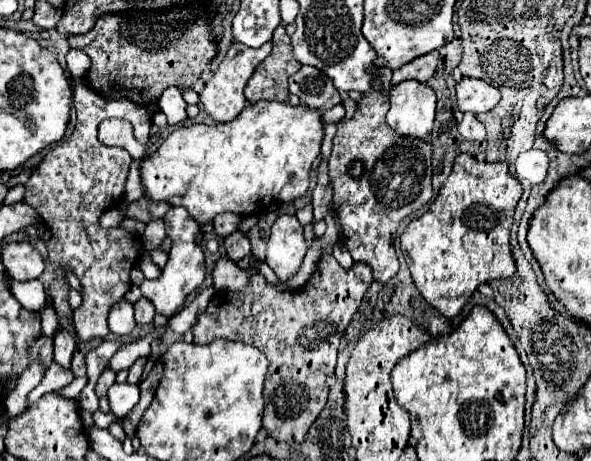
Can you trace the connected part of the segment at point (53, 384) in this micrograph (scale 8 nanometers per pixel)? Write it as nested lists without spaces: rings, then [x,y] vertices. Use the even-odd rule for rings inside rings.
[[[53,360],[43,380],[29,393],[27,399],[28,405],[37,402],[46,392],[56,391],[69,385],[74,378],[72,370],[63,369]]]

